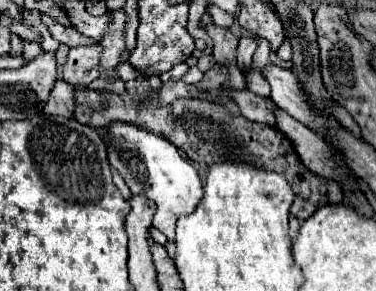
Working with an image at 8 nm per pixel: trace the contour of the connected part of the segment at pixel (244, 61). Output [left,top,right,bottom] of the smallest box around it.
[236,37,258,70]

